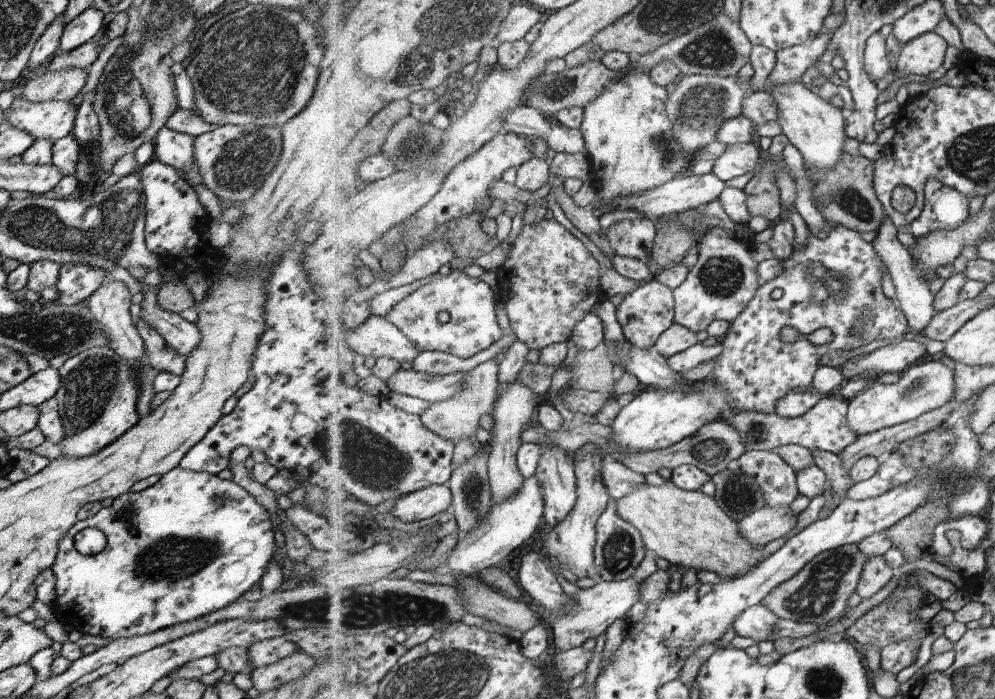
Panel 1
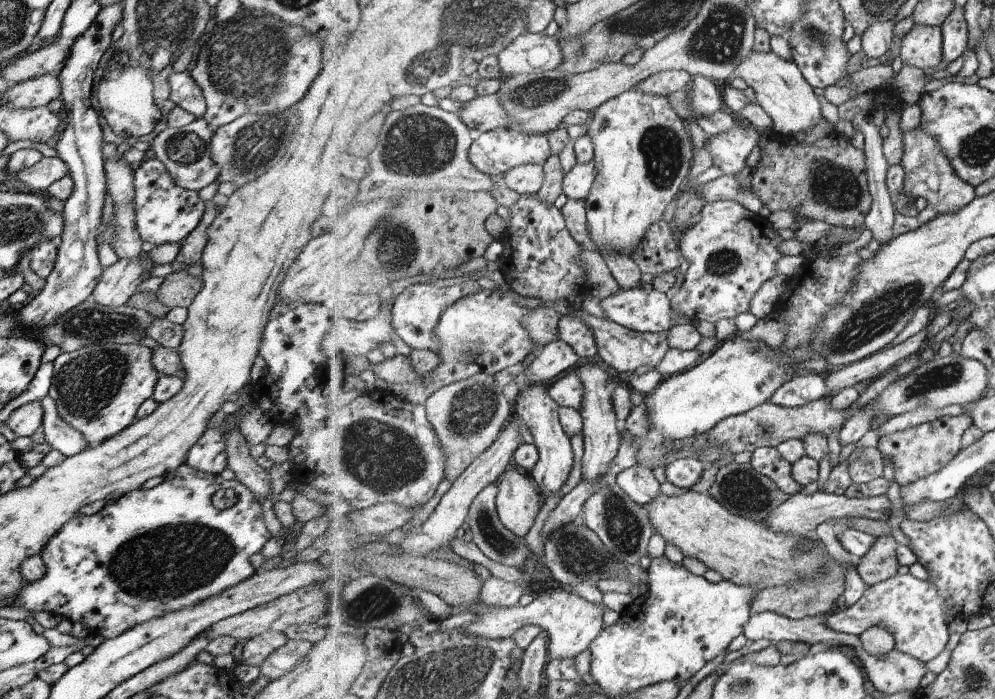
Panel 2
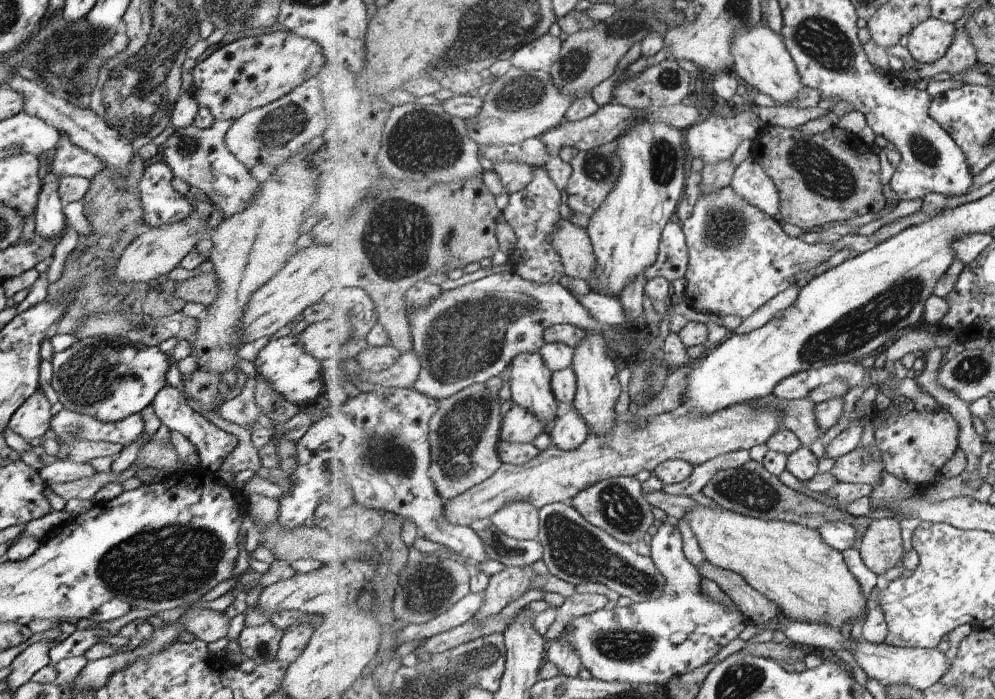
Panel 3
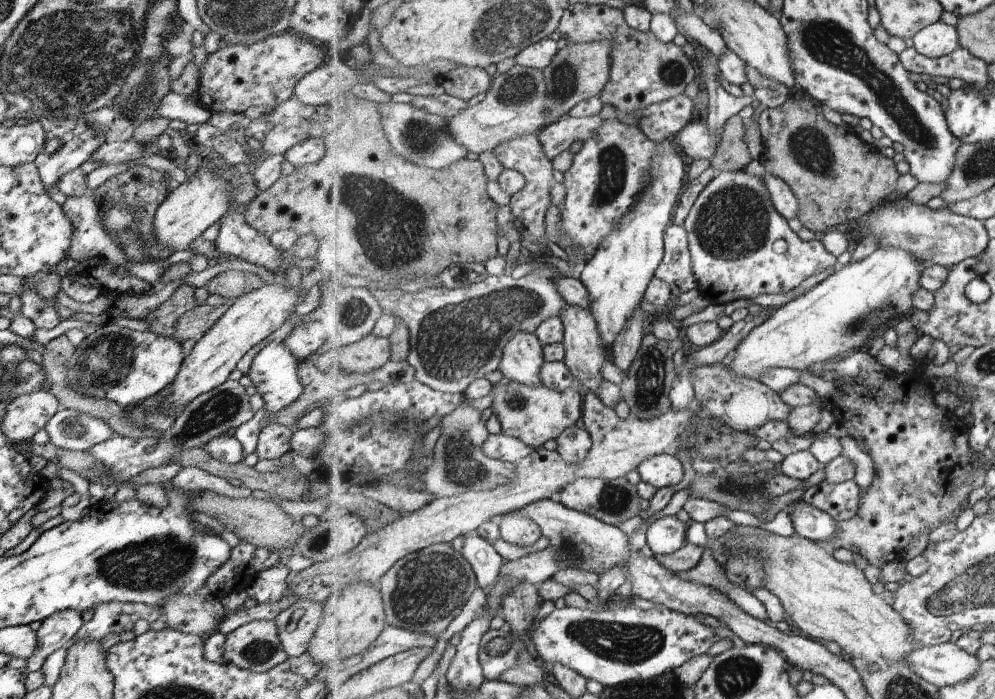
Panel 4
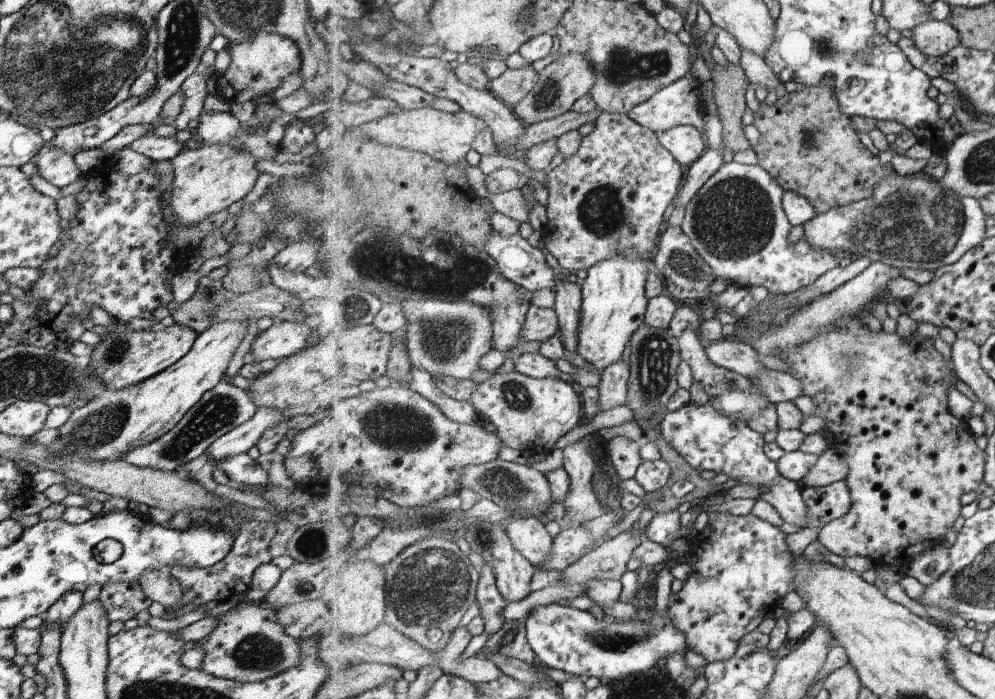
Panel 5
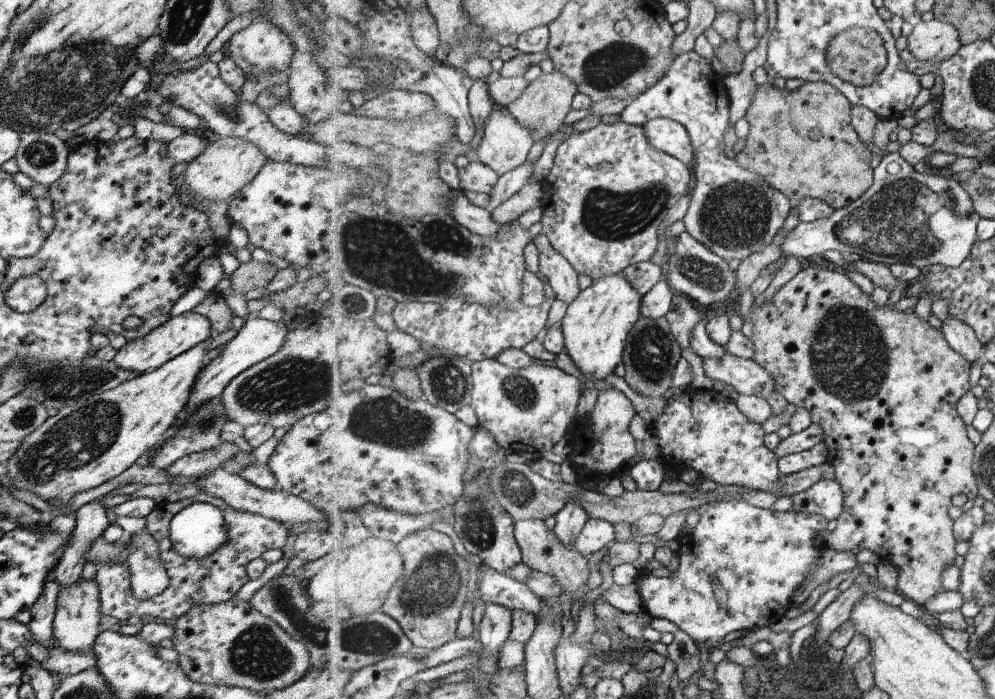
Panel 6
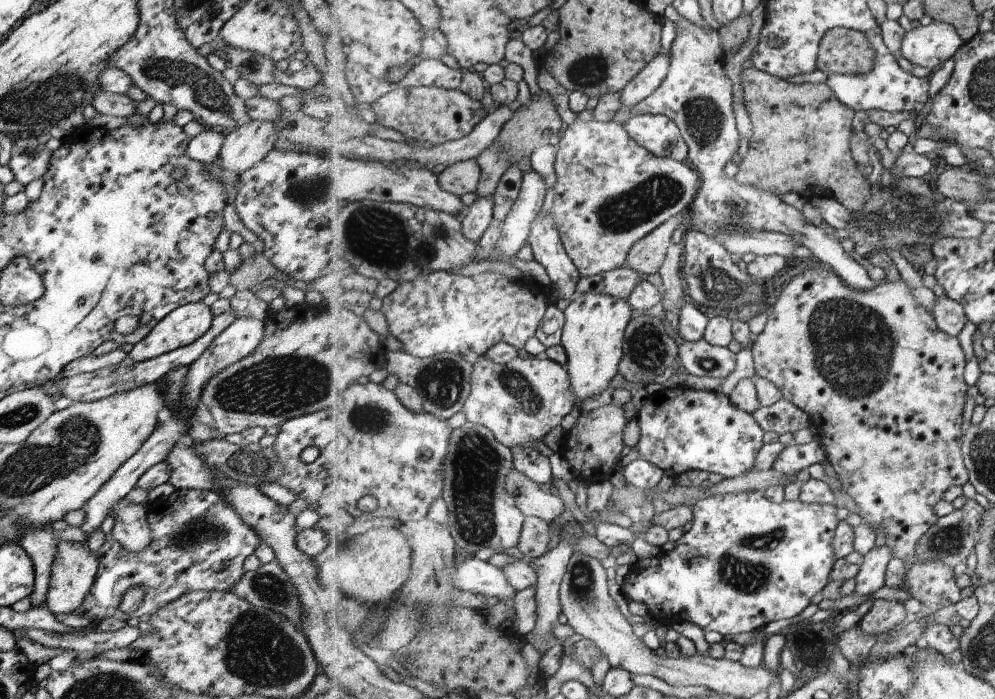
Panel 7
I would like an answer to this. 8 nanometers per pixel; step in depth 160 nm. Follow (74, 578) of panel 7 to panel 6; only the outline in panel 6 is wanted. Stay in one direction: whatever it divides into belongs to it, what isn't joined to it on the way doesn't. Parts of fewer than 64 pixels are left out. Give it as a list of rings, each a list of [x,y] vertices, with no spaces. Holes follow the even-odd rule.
[[[79,577],[74,583],[63,587],[56,594],[55,612],[52,618],[52,636],[54,644],[64,651],[91,651],[99,634],[98,586],[94,579]]]

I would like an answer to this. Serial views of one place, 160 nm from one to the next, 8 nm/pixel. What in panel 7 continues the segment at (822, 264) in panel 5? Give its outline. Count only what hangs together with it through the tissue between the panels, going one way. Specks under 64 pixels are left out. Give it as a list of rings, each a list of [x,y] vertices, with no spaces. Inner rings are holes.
[[[687,20],[677,23],[675,28],[678,34],[670,45],[672,57],[667,78],[651,96],[636,104],[631,112],[635,116],[637,114],[653,113],[671,117],[682,130],[683,138],[687,141],[690,150],[689,161],[702,176],[701,188],[691,208],[688,210],[691,218],[688,229],[704,232],[716,238],[721,244],[724,242],[722,240],[724,232],[775,231],[791,235],[799,245],[804,245],[811,250],[814,259],[822,261],[833,268],[849,288],[856,291],[868,291],[879,286],[869,276],[865,266],[859,264],[857,260],[853,260],[849,253],[843,250],[841,242],[837,240],[837,235],[832,235],[831,231],[821,230],[821,228],[812,225],[809,221],[805,222],[803,212],[783,202],[779,198],[779,194],[764,191],[753,185],[744,185],[735,176],[729,178],[725,174],[725,166],[729,164],[729,160],[739,150],[739,138],[741,136],[739,135],[739,130],[735,129],[737,128],[737,120],[735,120],[735,112],[733,112],[733,82],[731,82],[731,78],[727,76],[727,72],[723,68],[724,51],[723,46],[721,46],[721,42],[723,42],[722,36],[719,35],[716,29],[704,27],[699,23],[688,22]]]

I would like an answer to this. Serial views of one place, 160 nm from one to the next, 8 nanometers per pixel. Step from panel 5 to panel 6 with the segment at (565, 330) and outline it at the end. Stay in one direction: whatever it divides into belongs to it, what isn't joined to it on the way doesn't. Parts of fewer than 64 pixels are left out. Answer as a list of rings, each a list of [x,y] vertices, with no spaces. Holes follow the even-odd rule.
[[[543,231],[537,234],[533,242],[539,250],[539,270],[548,278],[555,298],[567,304],[574,301],[582,291],[578,270],[553,246]]]

